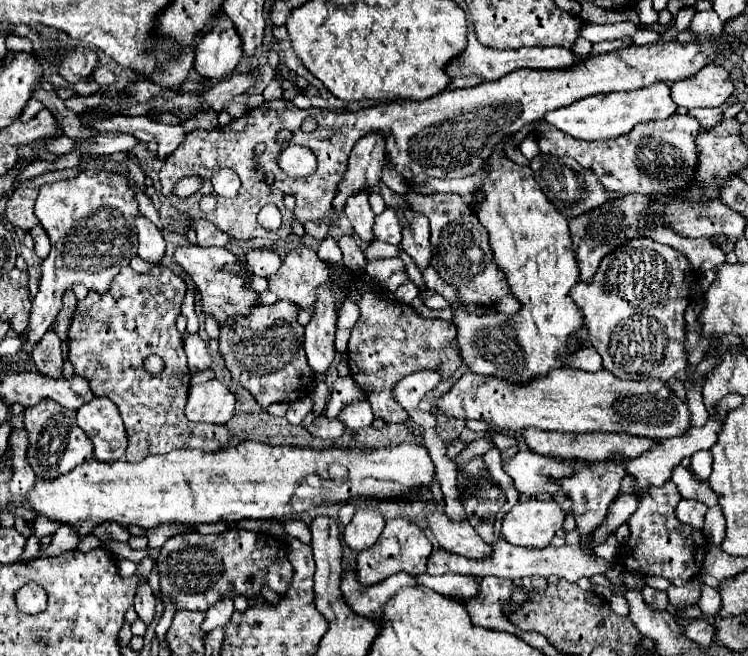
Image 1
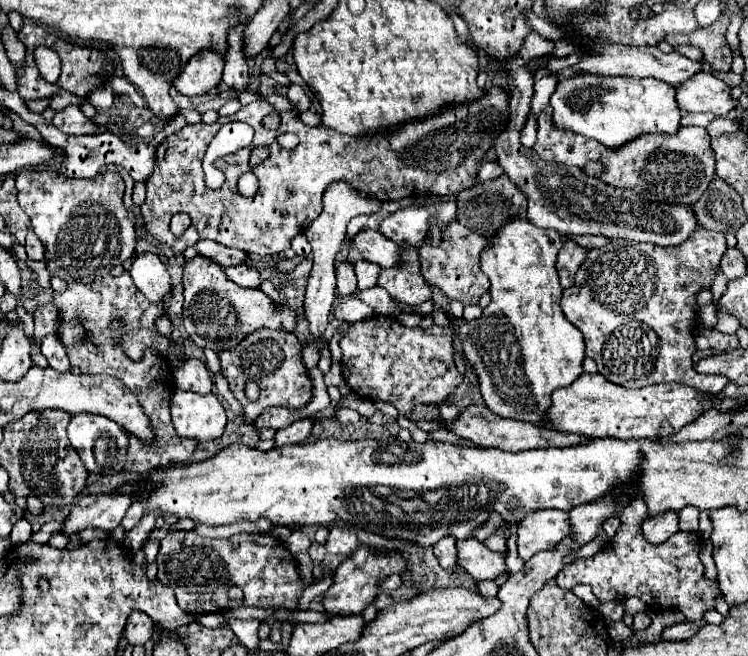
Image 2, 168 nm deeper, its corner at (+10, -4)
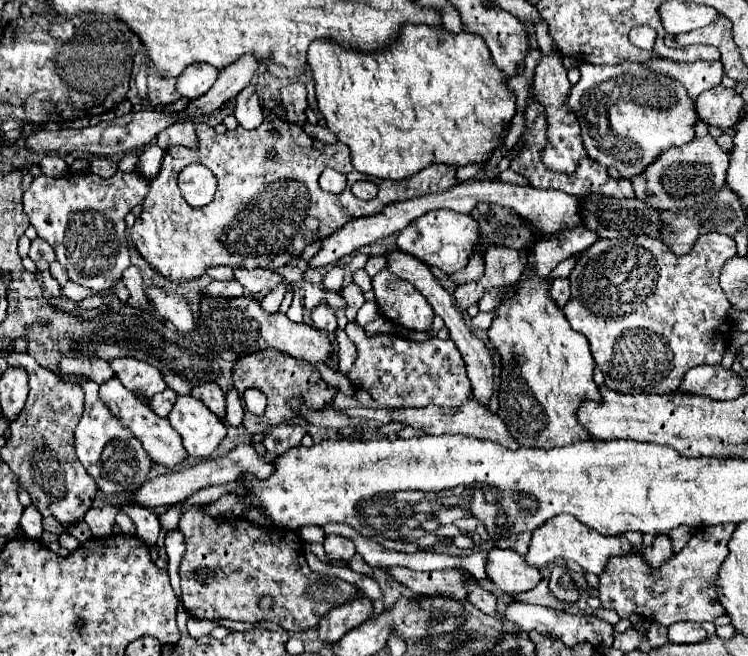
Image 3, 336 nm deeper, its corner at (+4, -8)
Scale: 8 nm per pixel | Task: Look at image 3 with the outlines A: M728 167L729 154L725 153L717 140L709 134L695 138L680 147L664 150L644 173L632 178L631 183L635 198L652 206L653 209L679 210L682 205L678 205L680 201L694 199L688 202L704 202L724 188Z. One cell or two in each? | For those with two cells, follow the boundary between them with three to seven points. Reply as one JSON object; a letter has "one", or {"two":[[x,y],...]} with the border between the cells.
{"A":"one"}

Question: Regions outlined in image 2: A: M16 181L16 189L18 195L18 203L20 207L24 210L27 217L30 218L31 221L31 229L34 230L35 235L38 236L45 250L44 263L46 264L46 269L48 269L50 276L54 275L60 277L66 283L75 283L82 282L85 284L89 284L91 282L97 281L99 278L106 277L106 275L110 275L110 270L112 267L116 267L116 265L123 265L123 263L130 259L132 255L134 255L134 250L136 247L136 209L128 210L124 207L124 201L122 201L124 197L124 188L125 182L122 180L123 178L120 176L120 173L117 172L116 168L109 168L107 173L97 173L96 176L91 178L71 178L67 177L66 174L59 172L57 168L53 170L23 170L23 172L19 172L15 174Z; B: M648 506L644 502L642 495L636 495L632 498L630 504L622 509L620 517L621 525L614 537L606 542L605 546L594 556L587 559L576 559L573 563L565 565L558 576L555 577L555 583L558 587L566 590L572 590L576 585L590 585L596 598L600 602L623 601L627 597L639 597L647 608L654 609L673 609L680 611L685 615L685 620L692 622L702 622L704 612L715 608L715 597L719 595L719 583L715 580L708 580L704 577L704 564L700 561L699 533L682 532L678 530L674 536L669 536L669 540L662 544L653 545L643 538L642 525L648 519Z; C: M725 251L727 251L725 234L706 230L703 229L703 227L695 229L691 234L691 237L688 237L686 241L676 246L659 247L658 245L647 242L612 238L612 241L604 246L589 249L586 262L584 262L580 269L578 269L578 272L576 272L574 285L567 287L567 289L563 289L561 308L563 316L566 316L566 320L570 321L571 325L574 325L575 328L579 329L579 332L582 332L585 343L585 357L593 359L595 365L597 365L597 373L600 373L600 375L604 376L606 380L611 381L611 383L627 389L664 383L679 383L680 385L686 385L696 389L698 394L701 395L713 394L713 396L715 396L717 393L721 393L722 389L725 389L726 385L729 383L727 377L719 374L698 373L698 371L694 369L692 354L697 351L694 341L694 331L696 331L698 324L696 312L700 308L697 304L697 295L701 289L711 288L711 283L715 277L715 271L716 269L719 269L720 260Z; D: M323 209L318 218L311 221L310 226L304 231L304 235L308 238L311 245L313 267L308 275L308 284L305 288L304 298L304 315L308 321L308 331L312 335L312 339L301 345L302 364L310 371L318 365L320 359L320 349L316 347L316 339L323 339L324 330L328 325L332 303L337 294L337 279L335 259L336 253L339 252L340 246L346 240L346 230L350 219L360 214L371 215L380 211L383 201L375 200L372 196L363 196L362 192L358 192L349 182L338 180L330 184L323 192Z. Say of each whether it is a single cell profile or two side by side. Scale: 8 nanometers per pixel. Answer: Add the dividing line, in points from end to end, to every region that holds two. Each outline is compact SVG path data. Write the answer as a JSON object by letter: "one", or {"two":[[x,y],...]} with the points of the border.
{"A":"one","B":"one","C":"one","D":"one"}

